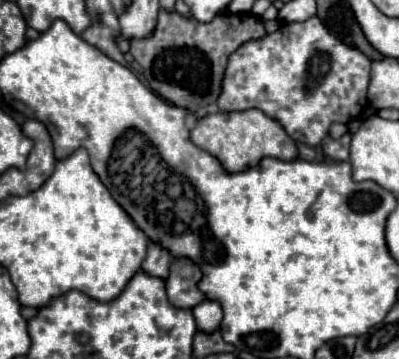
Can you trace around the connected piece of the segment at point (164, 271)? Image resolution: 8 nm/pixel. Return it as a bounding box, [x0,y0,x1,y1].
[143,242,171,278]

